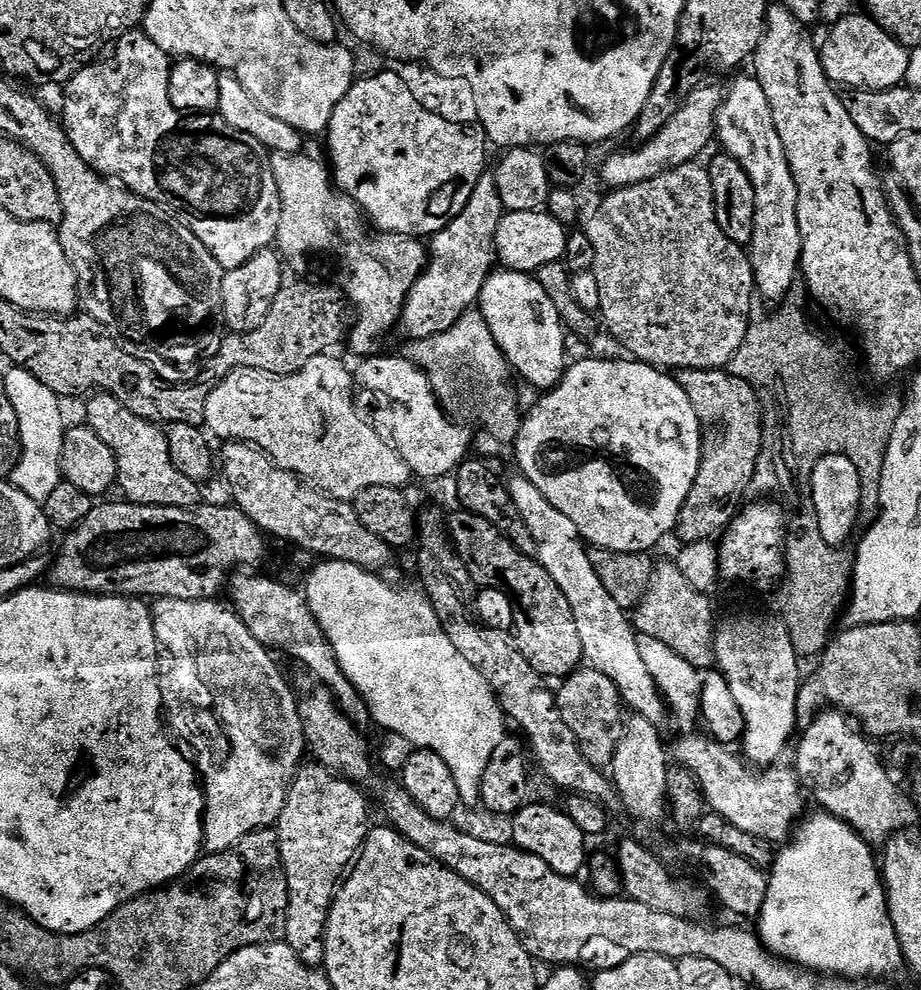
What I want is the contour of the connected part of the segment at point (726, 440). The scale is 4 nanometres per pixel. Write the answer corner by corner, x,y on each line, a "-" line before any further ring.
689,368
679,373
680,385
686,390
692,405
696,407
696,413
701,425
708,428
724,428
712,440
703,445
700,458
698,478
694,478
694,486
690,486
690,494
686,494
686,502
680,511
680,517
674,529
675,539
680,539
681,545
702,542
703,540
715,541
731,524
742,505
745,503
744,495
749,495
752,487
752,479
758,466
760,451
765,448
764,439
764,412
760,409
761,393
745,377
733,374
731,371
719,368

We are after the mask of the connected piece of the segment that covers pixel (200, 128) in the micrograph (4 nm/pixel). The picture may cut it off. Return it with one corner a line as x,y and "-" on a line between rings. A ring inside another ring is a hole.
133,30
121,36
115,45
112,57
101,58
88,64
78,74
74,74
67,84
63,85
64,92
64,116
62,123
64,133
70,138
74,150
87,162
89,168
99,172
105,178
111,178
119,182
129,192
138,194
155,204
161,204
167,212
172,213
177,220
194,233
214,254
214,258
221,268
229,270
242,266
249,262
260,251
271,249
276,242
278,234
278,222
282,222
282,198
278,190
278,182
274,182
274,170
272,169
272,158
267,148
258,142
258,138
250,138
250,134
242,134
242,130
234,130
234,126
227,124
219,114
185,114
178,111
170,102
170,74
172,73
173,61
162,50
162,46
157,46
151,38
142,30

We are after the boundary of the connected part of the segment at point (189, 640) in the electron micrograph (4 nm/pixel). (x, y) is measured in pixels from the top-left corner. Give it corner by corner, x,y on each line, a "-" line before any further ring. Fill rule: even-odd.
157,599
151,605
156,643
163,651
165,648
172,655
172,669
169,670
168,677
165,675
162,680
162,691
164,693
162,712
166,717
167,727
173,733
176,731
192,747
193,754
191,753
191,755
194,757
196,770
204,790
204,848
209,853
233,848
242,838
246,838
246,834
256,832
260,828
272,828
280,819
284,803
288,801
288,787
302,767
300,759
306,756
304,727
300,721
297,693
292,693
287,678
280,673
279,666
272,661
274,659
273,653
260,645
258,638
254,638
254,634
250,634
248,627
241,622
239,616
227,603
224,603
225,605
220,603
216,600

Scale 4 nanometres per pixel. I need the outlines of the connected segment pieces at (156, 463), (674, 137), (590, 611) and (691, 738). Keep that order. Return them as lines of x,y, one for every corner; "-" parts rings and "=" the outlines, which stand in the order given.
107,394
93,395
87,401
87,406
87,426
113,452
117,460
118,488
128,495
125,497
131,503
167,508
194,508
201,503
201,485
186,478
186,474
178,474
170,458
168,437
161,425
138,418
138,414
130,414
130,410
126,410
118,398
=
701,86
695,88
690,98
670,118
667,126
662,126
660,133
654,138
643,141
633,152
616,152
600,168
600,176
609,185
609,189
628,188
631,184
640,184
643,180
649,180
655,176
661,176
672,168
683,164
693,163
696,156
708,143
713,143
716,136
716,115
720,112
720,104
724,100
724,92
721,89
=
523,474
507,477
506,487
522,522
530,530
530,538
536,543
535,559
550,574
550,578
566,594
566,602
570,602
570,610
574,614
574,622
578,622
578,638
582,638
584,660
614,682
620,692
623,703
637,716
644,716
659,725
666,716
666,705
654,678
650,678
650,670
646,670
646,662
642,662
642,654
638,654
637,631
629,613
606,594
606,586
594,574
594,566
590,566
586,542
580,536
578,526
562,514
530,482
=
688,734
680,738
684,740
677,742
674,760
679,767
694,774
704,791
705,805
715,815
738,826
738,830
746,830
746,834
768,840
773,846
783,845
793,835
805,811
806,796
795,771
791,767
771,766
752,773
753,769
739,755
736,757
731,747
718,744
707,735
696,735

